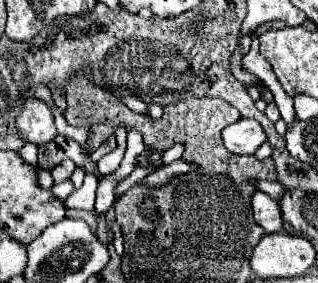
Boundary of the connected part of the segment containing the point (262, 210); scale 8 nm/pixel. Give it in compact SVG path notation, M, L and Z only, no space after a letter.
M254 192L250 198L250 204L252 204L252 214L254 214L256 224L260 224L266 234L282 230L280 208L278 208L276 200L272 200L264 192Z

